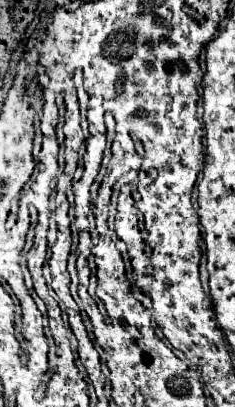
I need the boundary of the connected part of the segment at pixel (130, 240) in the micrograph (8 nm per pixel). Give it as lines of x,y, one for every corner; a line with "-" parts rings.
128,198
118,204
118,214
116,214
116,234
118,238
128,246
128,256
132,263
132,282
138,291
146,290
152,282
152,278
146,274
148,258
144,254
146,244
142,242
142,232
138,228
138,218
136,218
136,208
134,204
128,204

